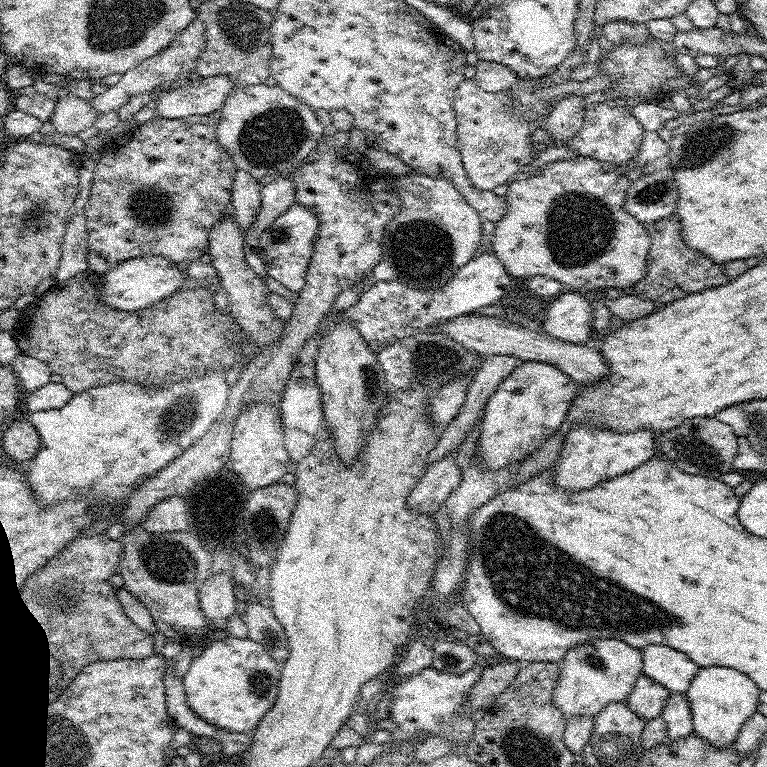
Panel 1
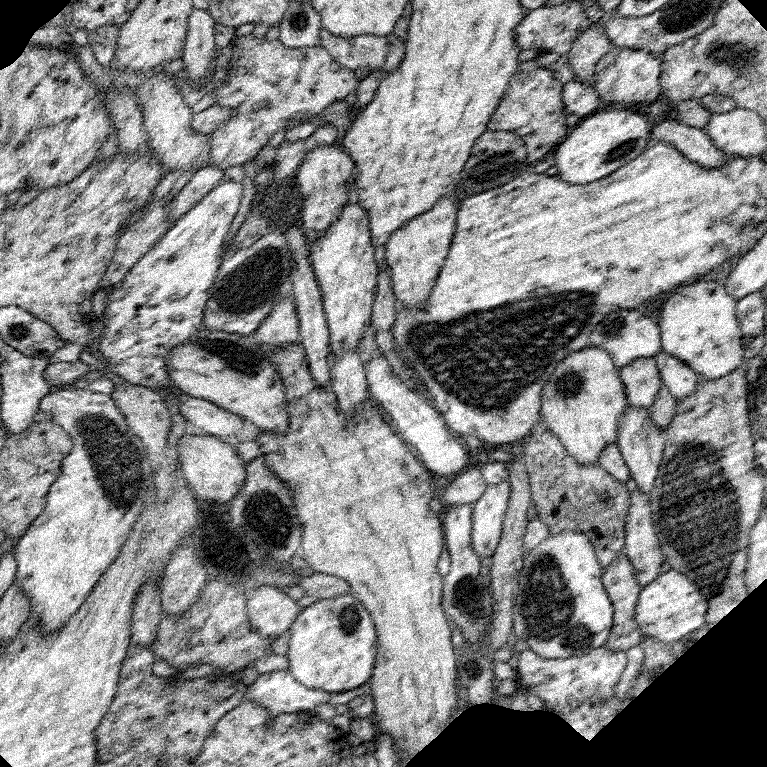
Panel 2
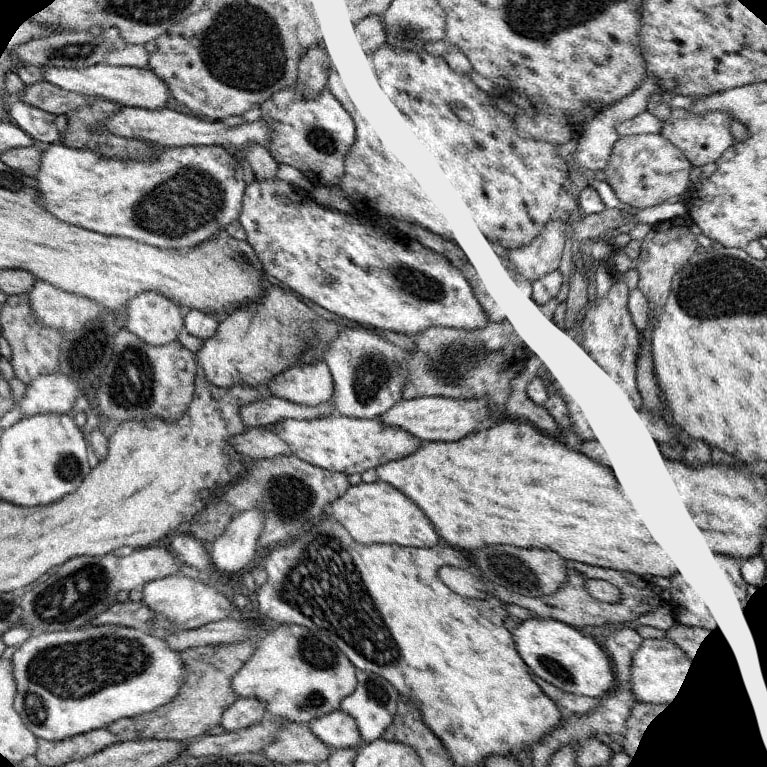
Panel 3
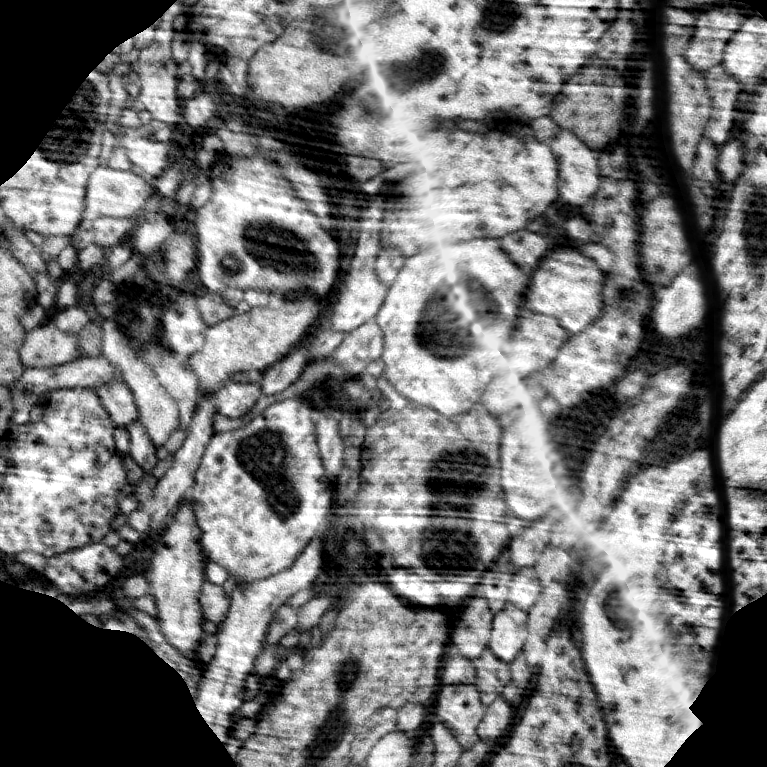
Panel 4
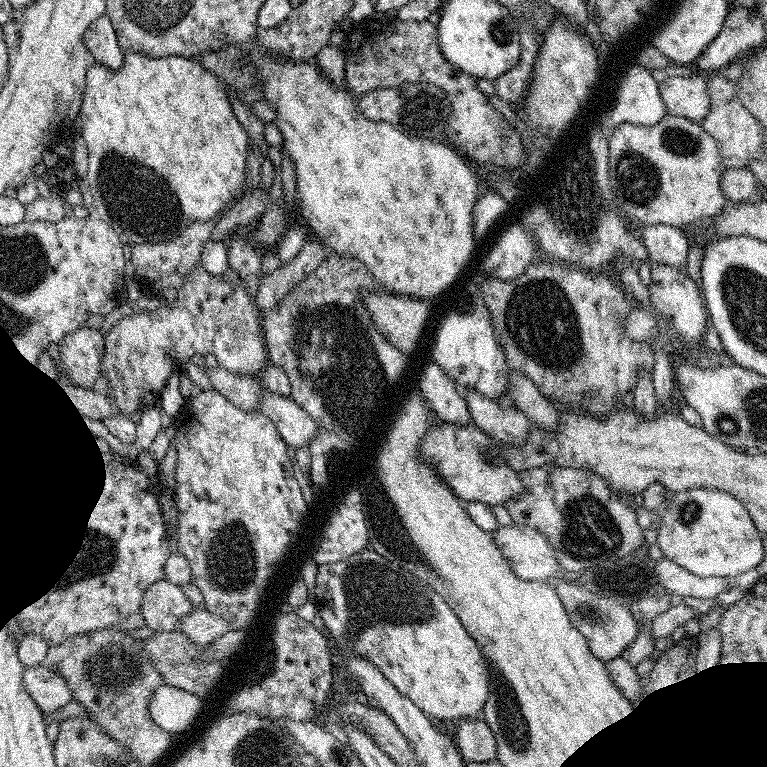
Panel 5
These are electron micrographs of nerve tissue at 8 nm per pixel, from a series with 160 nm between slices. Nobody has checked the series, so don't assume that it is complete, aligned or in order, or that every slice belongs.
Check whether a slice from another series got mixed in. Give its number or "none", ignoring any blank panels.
4

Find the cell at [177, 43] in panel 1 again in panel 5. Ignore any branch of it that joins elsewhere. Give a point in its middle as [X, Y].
[52, 692]

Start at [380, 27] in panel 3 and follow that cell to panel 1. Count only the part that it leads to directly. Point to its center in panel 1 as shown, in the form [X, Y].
[246, 194]

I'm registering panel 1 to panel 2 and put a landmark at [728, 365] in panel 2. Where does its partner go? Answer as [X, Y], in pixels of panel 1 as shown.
[718, 757]

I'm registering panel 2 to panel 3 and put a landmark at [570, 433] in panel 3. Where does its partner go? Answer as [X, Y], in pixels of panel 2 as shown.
[359, 92]

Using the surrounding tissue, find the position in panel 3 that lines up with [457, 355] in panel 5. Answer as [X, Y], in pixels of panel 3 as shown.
[306, 424]

